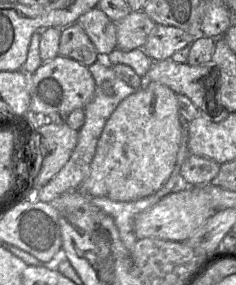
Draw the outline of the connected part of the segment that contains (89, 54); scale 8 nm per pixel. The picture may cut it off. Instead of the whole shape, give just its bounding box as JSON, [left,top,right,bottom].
[58,22,101,67]

